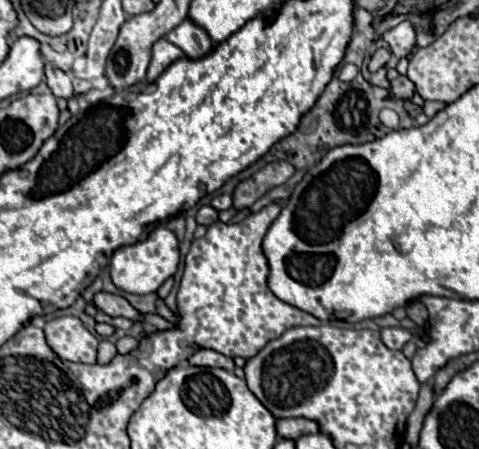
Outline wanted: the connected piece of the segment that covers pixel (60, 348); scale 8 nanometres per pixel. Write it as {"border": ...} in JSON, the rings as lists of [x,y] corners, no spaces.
{"border":[[[74,316],[54,318],[44,324],[44,334],[50,348],[62,358],[70,362],[96,364],[98,356],[98,340],[90,334],[82,322]]]}

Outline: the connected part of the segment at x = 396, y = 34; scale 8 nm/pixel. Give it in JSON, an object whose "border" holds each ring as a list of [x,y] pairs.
{"border":[[[410,22],[398,24],[396,28],[388,30],[382,38],[390,44],[392,54],[394,54],[396,58],[410,56],[410,52],[412,52],[414,46],[416,46],[416,42],[414,42],[414,28],[412,28]]]}

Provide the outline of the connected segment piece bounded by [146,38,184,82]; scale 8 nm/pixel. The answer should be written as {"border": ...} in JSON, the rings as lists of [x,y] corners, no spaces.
{"border":[[[160,38],[158,42],[154,42],[154,46],[152,46],[152,60],[150,60],[148,74],[146,74],[148,82],[154,82],[172,62],[176,62],[182,56],[184,56],[184,52],[178,46],[170,44],[166,38]]]}

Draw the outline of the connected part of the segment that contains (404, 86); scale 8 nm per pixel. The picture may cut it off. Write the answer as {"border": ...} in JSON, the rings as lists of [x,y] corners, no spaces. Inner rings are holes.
{"border":[[[398,76],[390,82],[390,98],[394,100],[410,100],[414,94],[414,84],[406,76]]]}

